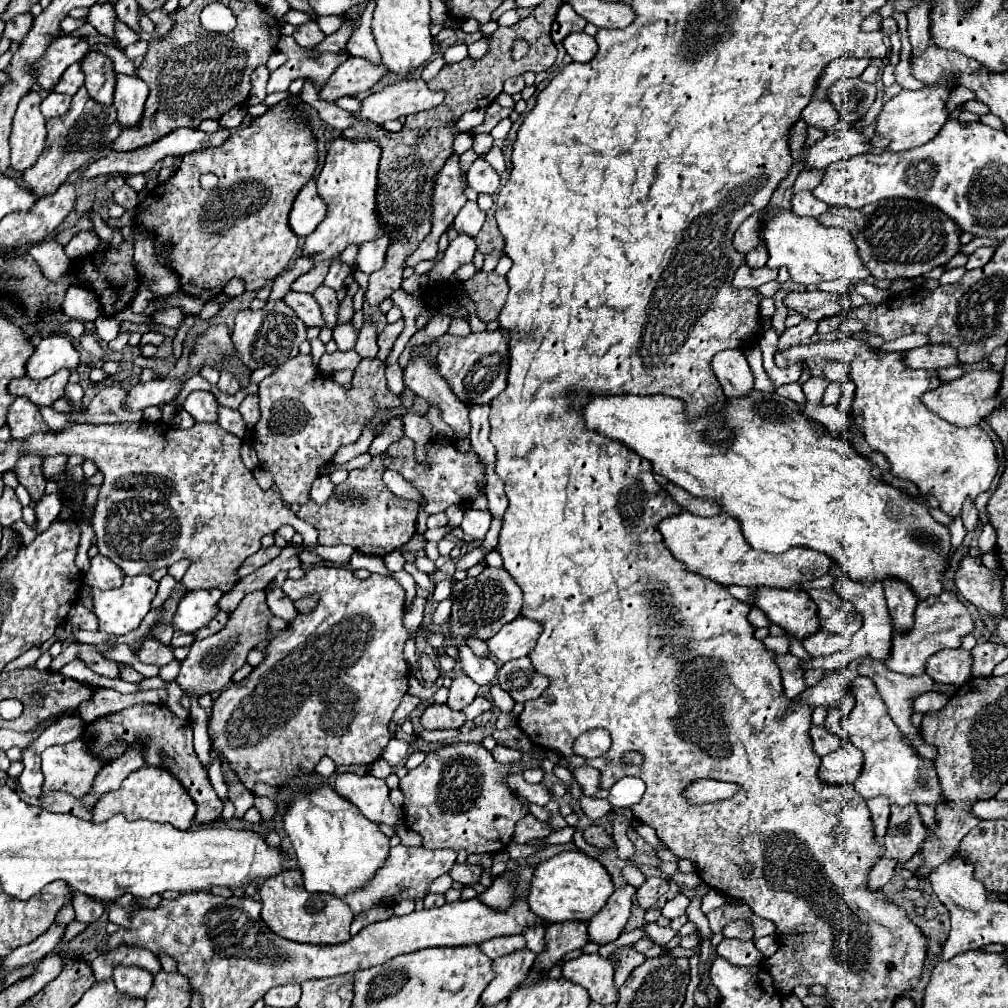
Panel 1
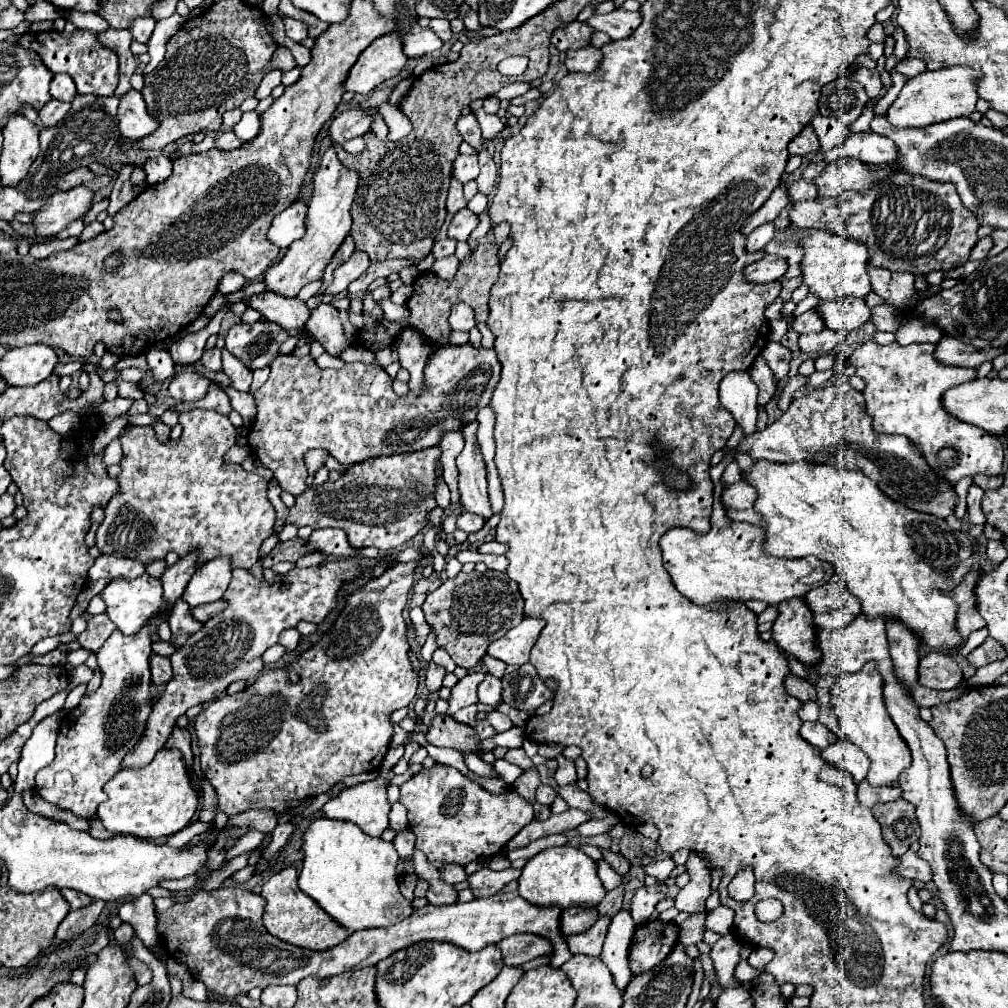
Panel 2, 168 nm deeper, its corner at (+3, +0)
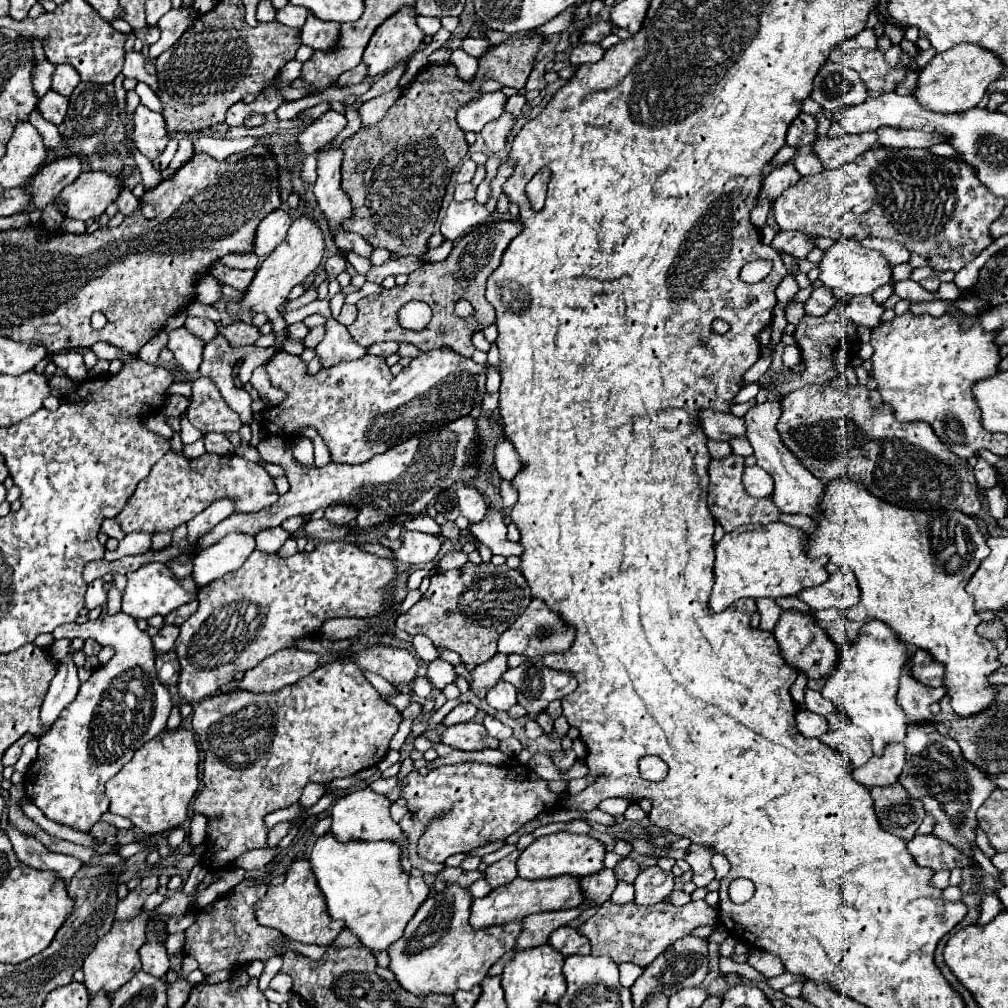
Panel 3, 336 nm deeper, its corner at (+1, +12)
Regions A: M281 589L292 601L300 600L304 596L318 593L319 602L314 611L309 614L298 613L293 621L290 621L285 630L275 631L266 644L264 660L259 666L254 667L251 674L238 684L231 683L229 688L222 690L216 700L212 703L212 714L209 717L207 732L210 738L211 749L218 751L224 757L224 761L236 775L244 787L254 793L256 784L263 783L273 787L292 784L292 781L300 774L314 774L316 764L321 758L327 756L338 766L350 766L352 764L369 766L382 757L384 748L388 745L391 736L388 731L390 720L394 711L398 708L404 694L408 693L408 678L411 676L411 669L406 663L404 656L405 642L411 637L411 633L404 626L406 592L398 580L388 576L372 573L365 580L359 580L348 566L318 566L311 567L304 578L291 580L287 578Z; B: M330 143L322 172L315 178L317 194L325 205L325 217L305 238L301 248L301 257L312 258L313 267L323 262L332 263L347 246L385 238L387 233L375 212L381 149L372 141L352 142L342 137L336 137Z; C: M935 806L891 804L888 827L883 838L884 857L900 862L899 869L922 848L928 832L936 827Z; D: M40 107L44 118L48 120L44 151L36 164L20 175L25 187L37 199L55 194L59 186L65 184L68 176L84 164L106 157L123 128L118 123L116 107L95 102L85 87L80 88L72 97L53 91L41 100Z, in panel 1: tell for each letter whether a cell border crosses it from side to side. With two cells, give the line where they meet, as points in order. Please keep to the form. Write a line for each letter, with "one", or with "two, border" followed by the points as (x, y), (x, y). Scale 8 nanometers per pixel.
A: one
B: one
C: two, border (917, 804), (917, 811), (923, 826), (928, 831)
D: two, border (71, 97), (67, 112), (48, 121)

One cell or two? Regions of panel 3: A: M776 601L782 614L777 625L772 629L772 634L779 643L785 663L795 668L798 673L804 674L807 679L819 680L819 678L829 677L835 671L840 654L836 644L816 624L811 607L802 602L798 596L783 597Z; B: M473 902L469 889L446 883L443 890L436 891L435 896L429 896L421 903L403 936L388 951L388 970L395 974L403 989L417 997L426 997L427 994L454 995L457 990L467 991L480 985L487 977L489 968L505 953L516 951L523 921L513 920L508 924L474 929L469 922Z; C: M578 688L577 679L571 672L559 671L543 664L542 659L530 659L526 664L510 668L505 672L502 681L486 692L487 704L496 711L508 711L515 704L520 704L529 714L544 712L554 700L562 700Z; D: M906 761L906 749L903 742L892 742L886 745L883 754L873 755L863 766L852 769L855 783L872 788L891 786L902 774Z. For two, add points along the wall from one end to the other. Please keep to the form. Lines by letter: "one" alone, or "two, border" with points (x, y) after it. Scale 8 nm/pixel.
A: two, border (782, 611), (793, 609), (811, 614)
B: one
C: two, border (502, 681), (505, 680), (515, 688), (518, 702)
D: one

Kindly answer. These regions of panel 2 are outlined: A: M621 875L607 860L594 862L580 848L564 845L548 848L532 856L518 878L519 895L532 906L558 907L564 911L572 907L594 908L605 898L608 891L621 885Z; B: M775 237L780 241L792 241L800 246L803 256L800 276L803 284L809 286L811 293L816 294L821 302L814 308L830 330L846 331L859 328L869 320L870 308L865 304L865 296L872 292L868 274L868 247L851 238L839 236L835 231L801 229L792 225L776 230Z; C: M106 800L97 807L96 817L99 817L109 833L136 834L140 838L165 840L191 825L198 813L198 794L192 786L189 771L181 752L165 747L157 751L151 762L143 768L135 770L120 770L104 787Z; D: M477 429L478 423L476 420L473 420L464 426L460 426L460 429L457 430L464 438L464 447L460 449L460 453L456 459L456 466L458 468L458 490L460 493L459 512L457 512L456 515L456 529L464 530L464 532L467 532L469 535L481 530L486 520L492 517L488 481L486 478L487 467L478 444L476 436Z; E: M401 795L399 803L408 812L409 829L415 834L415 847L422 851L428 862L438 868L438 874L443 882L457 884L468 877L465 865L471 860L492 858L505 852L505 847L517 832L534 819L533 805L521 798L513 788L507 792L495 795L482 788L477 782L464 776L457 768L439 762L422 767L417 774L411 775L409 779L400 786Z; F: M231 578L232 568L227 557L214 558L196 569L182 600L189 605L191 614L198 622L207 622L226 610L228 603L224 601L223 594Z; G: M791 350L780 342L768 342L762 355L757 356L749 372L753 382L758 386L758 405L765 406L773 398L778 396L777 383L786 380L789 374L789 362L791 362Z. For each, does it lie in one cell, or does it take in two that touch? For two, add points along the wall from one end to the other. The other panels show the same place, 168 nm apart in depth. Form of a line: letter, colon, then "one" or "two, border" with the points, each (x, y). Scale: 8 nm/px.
A: two, border (596, 863), (597, 875), (608, 890)
B: two, border (863, 299), (861, 297), (846, 296), (835, 300), (821, 301)
C: one
D: two, border (459, 512), (467, 510), (478, 513), (486, 519)
E: two, border (464, 865), (448, 862), (438, 869)
F: two, border (222, 598), (212, 602), (205, 602), (191, 609)
G: two, border (763, 355), (763, 359), (777, 381)

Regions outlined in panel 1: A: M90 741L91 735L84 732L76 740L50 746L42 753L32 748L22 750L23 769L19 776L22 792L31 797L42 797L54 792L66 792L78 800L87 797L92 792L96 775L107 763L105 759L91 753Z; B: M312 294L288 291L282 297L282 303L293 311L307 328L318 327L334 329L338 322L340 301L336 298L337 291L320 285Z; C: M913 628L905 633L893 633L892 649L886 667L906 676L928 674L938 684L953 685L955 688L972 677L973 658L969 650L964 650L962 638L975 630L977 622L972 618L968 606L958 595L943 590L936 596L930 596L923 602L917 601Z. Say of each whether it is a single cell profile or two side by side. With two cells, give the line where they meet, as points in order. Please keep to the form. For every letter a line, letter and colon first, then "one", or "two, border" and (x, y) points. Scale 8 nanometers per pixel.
A: two, border (41, 753), (40, 767), (44, 779), (42, 782), (43, 794)
B: two, border (313, 294), (319, 310), (324, 326)
C: two, border (961, 647), (944, 648), (936, 651), (925, 662), (925, 672)

